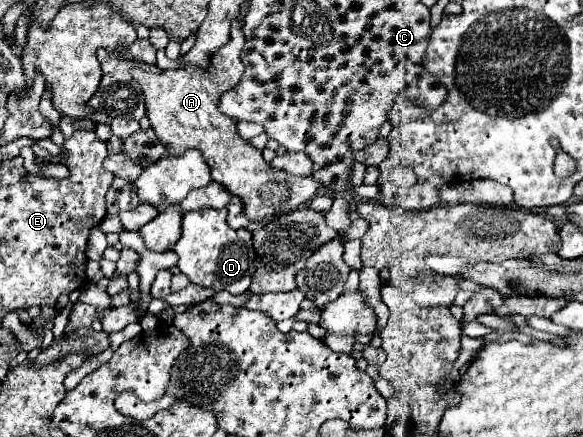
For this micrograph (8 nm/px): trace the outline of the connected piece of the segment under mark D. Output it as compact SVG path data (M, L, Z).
M202 208L186 212L182 218L182 238L174 244L174 252L178 254L178 268L186 274L194 284L214 288L216 292L230 292L234 296L246 292L254 274L256 252L252 246L250 230L234 230L226 222L228 210Z

